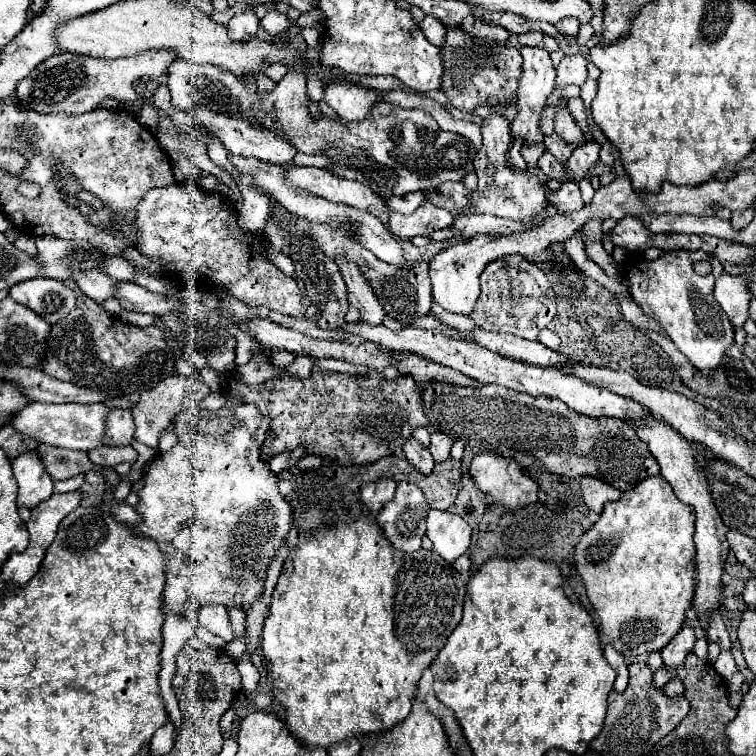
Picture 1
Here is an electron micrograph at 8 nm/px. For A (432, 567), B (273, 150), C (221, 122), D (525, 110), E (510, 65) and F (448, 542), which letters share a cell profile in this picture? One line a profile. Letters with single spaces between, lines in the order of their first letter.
A
B C
D
E
F

